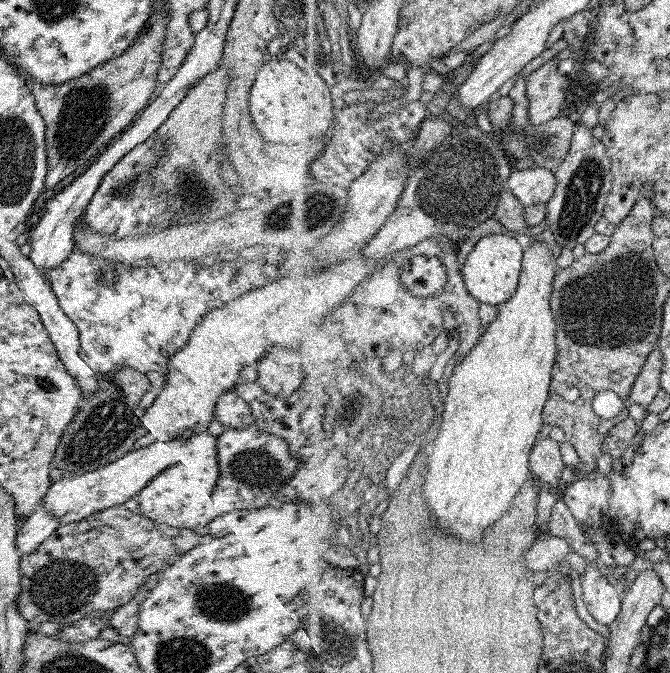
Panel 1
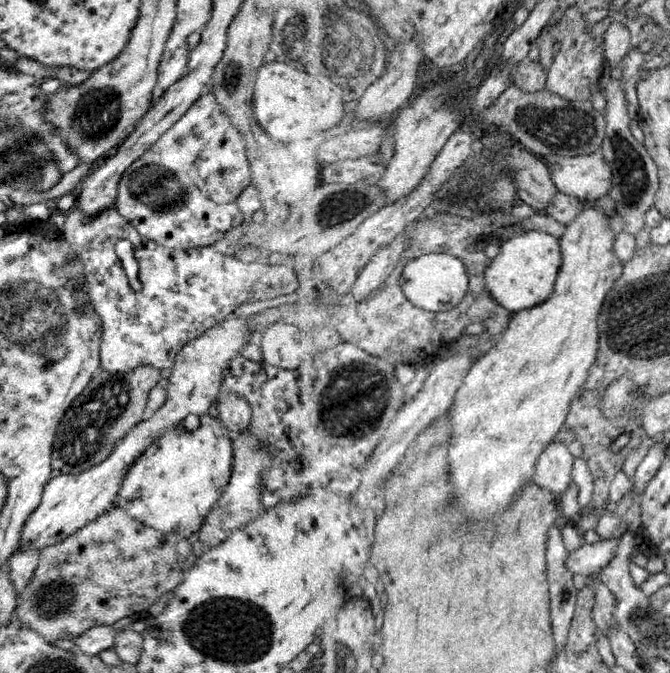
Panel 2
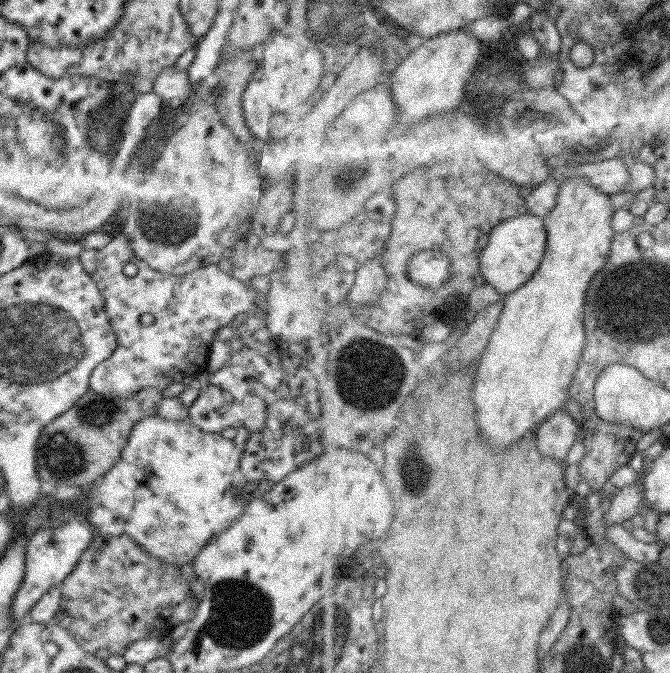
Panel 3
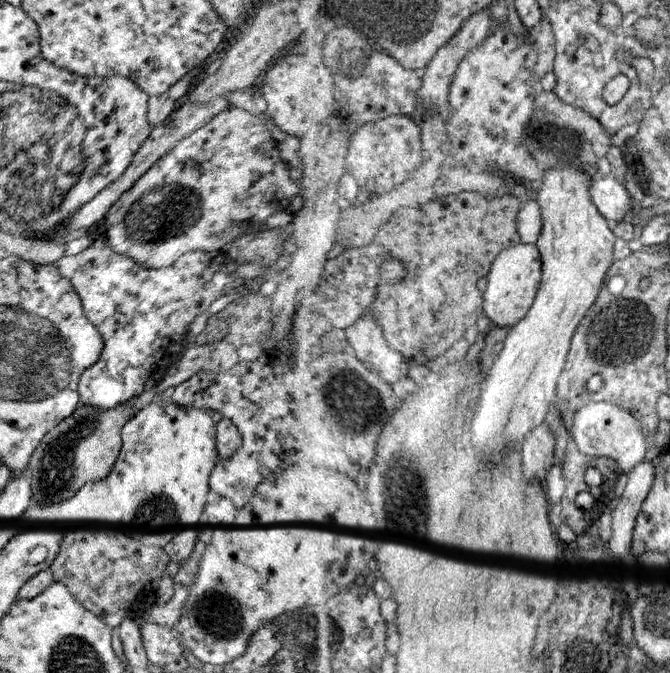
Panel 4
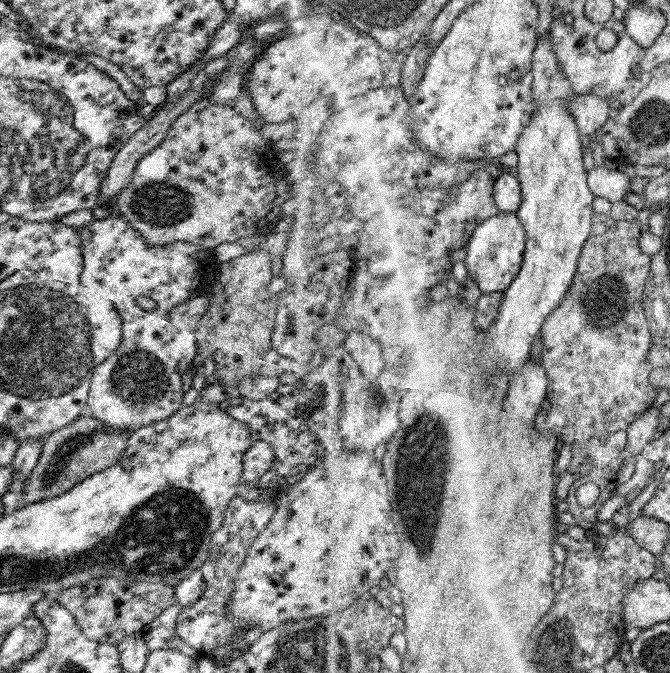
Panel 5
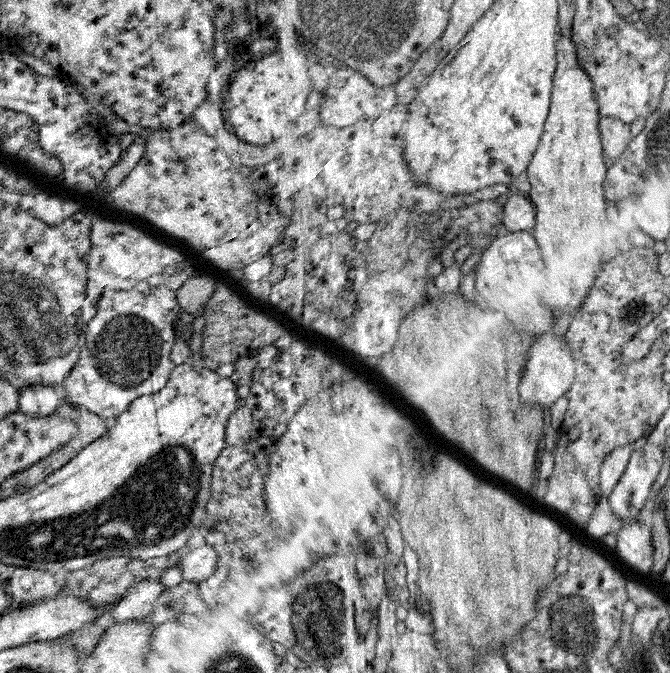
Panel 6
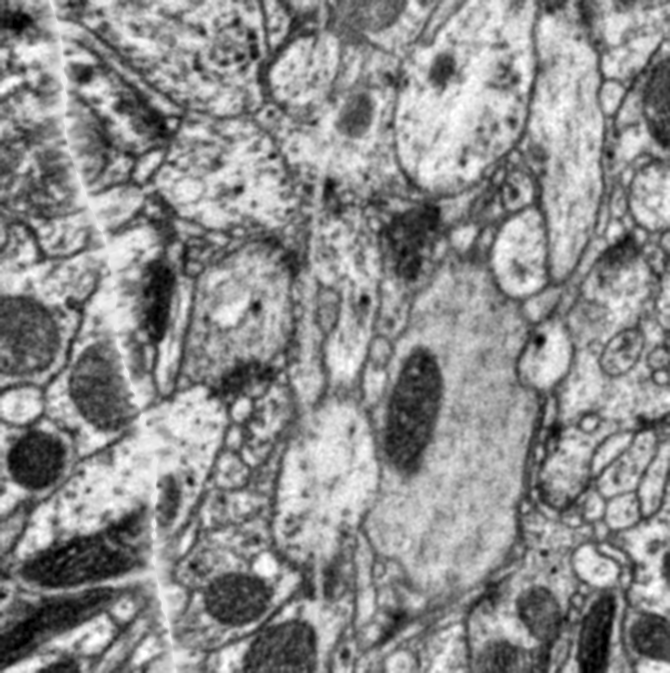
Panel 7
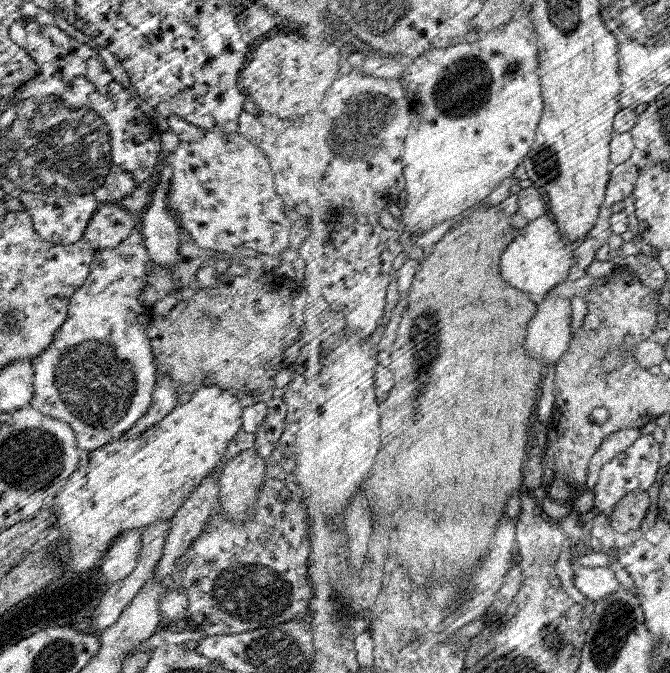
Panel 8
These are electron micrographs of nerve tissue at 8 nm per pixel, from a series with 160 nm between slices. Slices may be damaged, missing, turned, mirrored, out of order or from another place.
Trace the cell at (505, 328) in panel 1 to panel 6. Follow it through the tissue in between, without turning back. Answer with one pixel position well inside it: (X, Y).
(566, 180)

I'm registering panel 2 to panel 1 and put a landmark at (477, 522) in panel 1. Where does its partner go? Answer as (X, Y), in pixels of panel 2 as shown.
(483, 545)

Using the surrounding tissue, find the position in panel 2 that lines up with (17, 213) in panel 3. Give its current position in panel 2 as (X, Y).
(5, 179)

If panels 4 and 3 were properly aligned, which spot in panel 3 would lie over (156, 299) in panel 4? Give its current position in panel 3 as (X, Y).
(171, 304)

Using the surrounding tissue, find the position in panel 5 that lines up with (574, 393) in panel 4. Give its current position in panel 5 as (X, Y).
(563, 370)

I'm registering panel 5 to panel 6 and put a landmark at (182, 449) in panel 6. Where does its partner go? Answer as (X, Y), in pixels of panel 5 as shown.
(191, 492)

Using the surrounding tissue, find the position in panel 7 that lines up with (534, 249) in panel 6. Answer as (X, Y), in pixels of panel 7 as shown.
(534, 230)

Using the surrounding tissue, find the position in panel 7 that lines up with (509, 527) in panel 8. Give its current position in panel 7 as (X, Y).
(507, 518)

